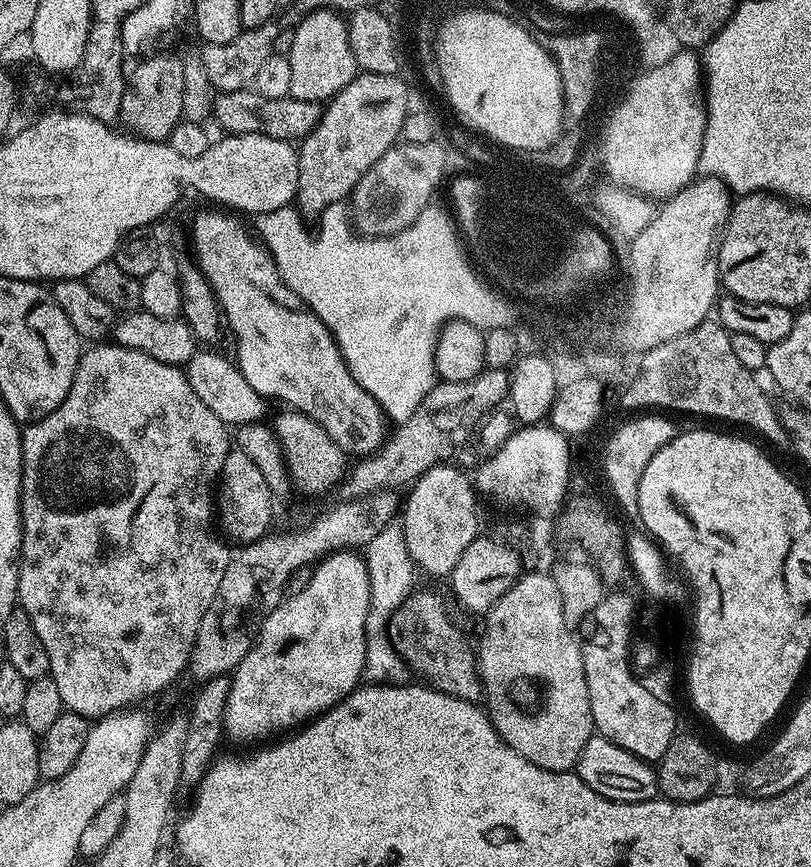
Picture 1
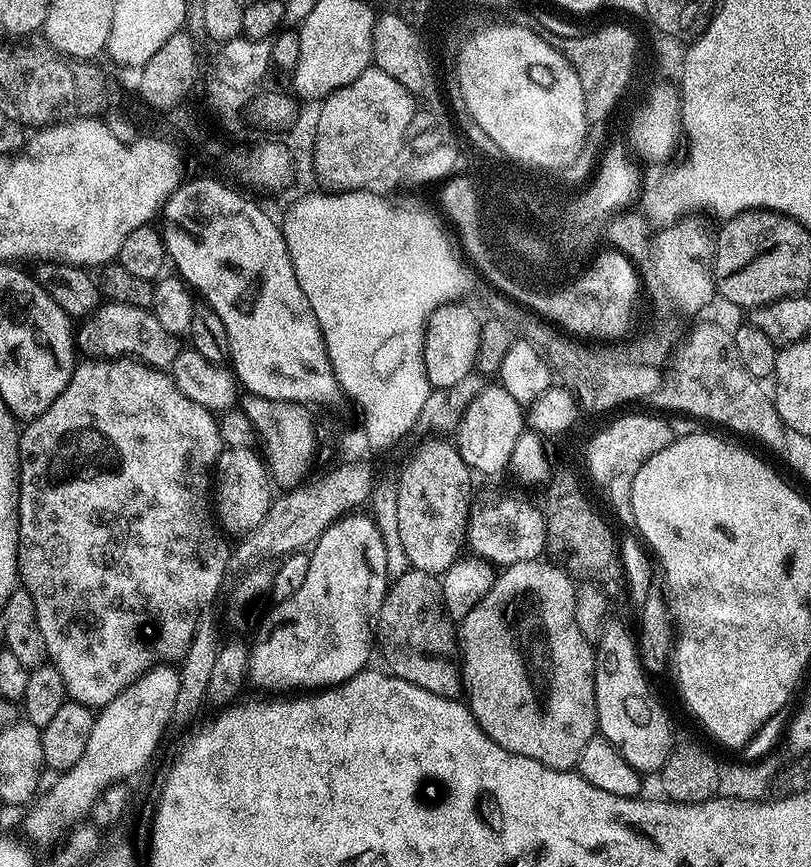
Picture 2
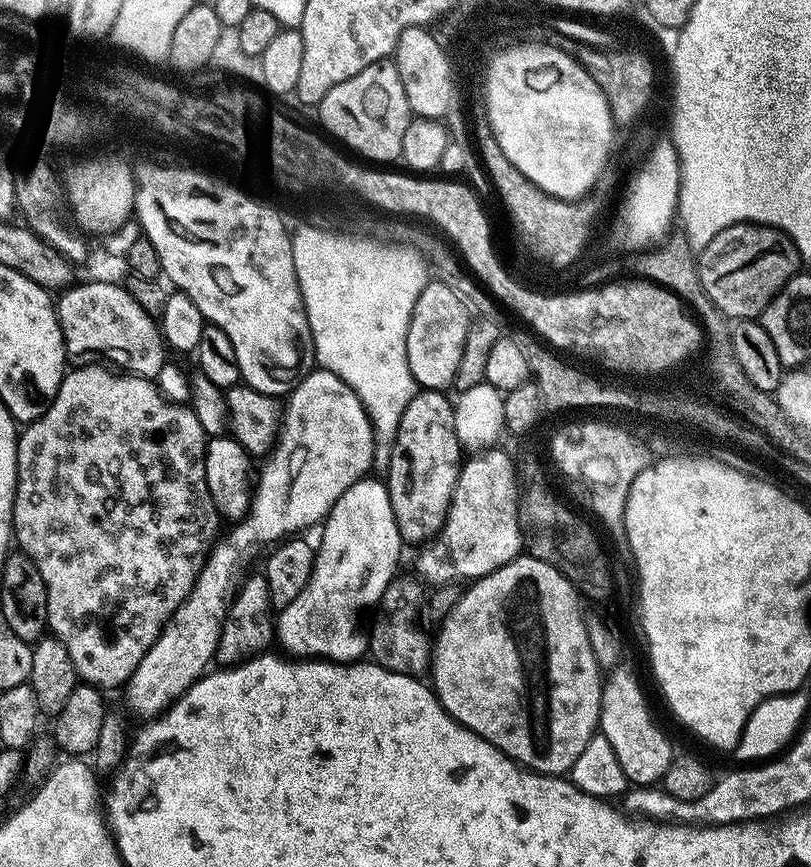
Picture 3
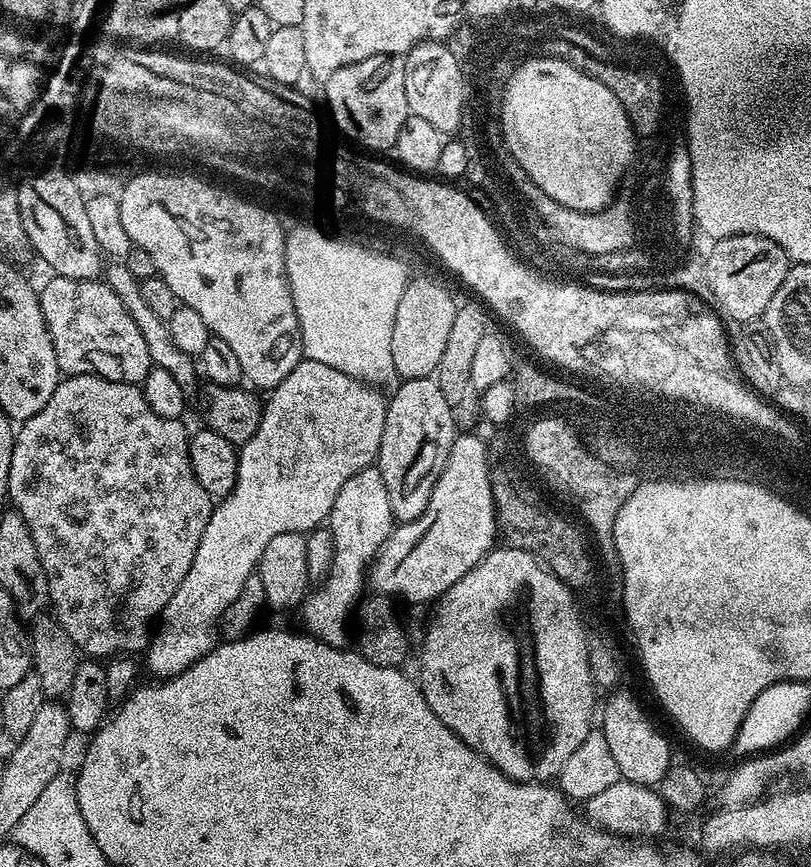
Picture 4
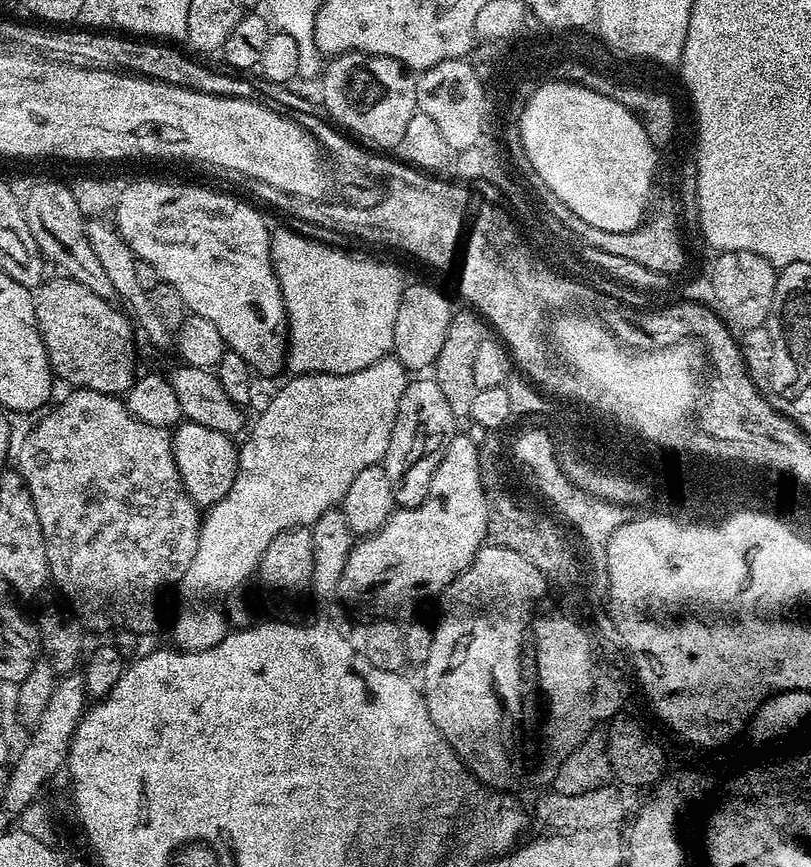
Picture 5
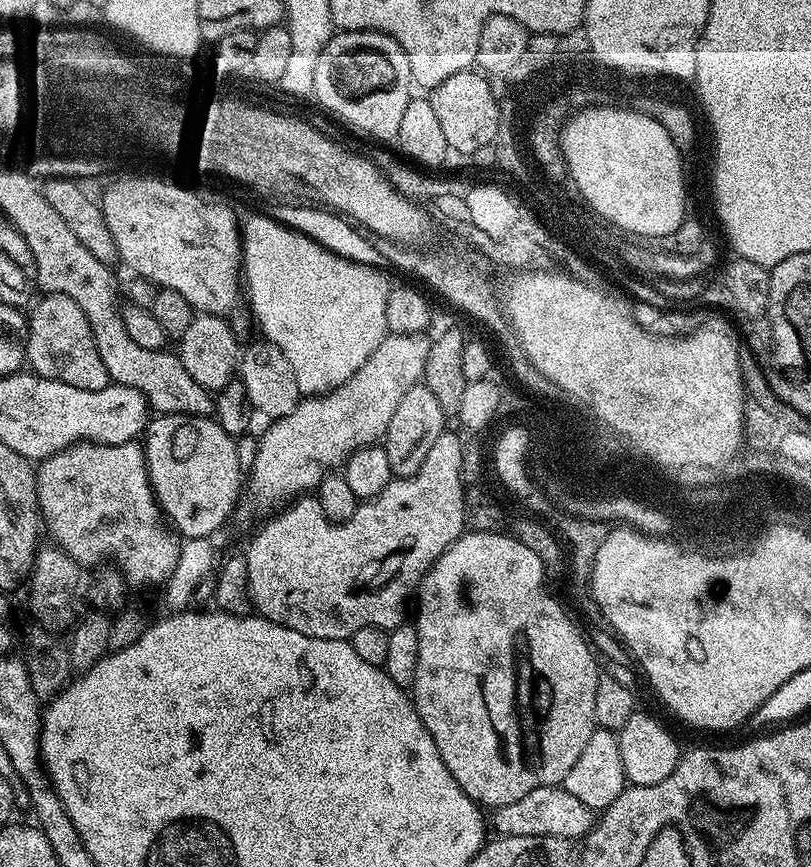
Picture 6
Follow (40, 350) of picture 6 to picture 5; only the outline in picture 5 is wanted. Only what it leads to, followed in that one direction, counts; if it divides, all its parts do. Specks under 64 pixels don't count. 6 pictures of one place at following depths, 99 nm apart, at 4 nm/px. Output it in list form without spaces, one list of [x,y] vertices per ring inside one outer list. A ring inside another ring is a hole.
[[[63,274],[57,277],[57,280],[45,279],[44,283],[34,292],[36,325],[40,328],[40,336],[46,346],[53,377],[57,381],[65,380],[66,383],[72,384],[68,386],[80,385],[86,388],[96,388],[100,392],[109,394],[127,393],[138,379],[136,352],[132,349],[133,321],[112,300],[98,298],[94,290],[82,286],[76,280],[69,280]],[[88,364],[93,364],[100,372],[88,372]]]

